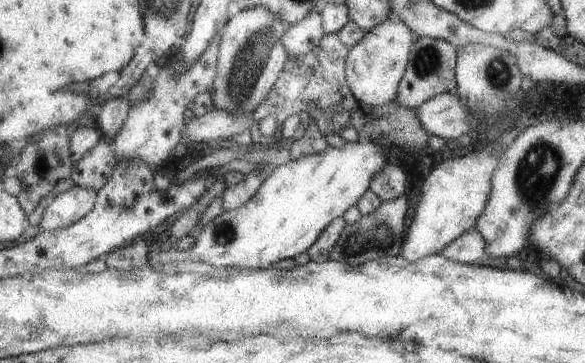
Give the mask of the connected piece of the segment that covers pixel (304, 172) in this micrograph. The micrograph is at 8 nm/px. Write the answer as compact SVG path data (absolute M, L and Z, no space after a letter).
M362 138L358 141L346 142L341 147L328 146L323 152L307 155L300 159L291 159L278 166L272 175L263 181L258 193L240 207L228 210L211 221L196 239L193 248L188 251L175 250L151 251L148 259L150 264L159 262L204 262L221 268L269 268L276 261L307 252L317 241L324 229L335 219L342 217L359 201L370 189L372 180L386 165L386 149L390 147L387 141L378 143L376 140Z

